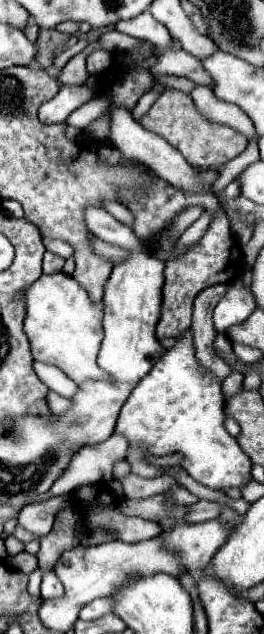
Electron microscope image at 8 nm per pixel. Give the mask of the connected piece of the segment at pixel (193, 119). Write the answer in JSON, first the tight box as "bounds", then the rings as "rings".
{"bounds":[141,89,247,171],"rings":[[[177,89],[163,91],[159,95],[159,99],[151,105],[149,113],[141,119],[141,125],[147,131],[153,131],[155,135],[161,135],[163,139],[167,139],[177,151],[181,151],[181,155],[185,155],[187,163],[195,169],[219,171],[219,167],[223,167],[233,157],[241,155],[247,147],[245,135],[237,133],[231,127],[217,125],[217,123],[211,123],[205,117],[201,117],[193,105],[193,99],[187,93],[177,91]]]}

